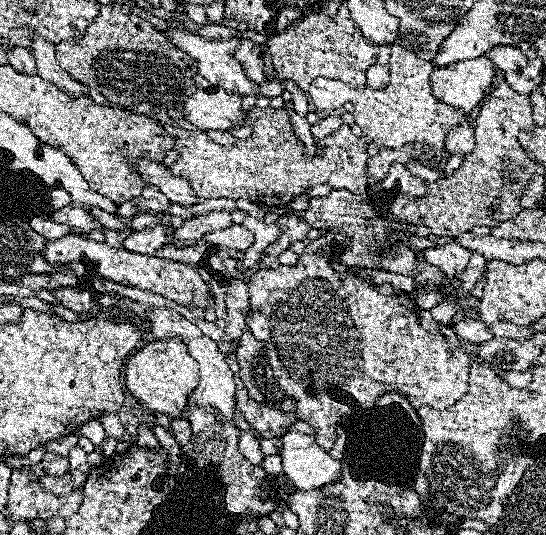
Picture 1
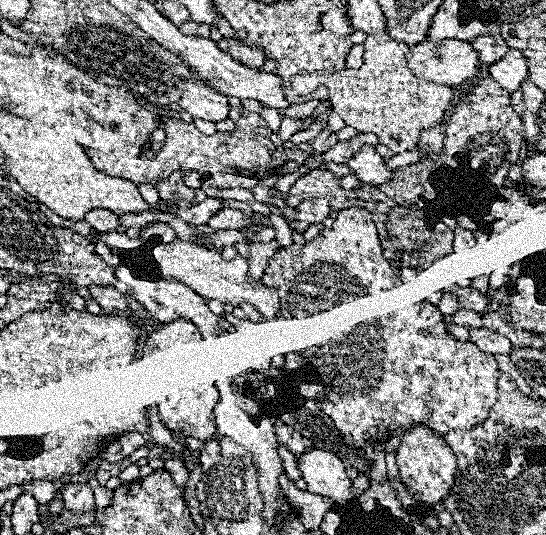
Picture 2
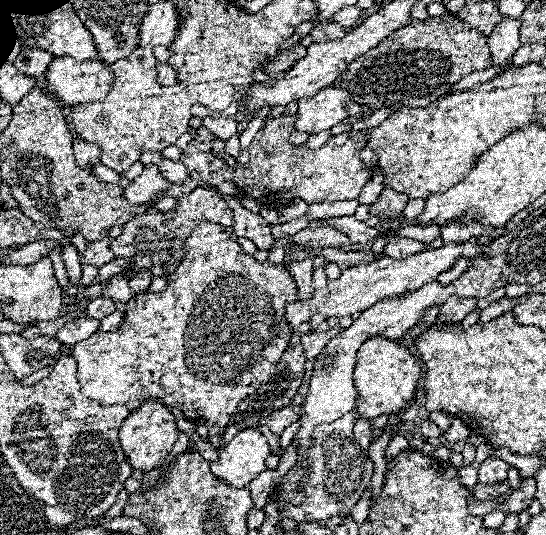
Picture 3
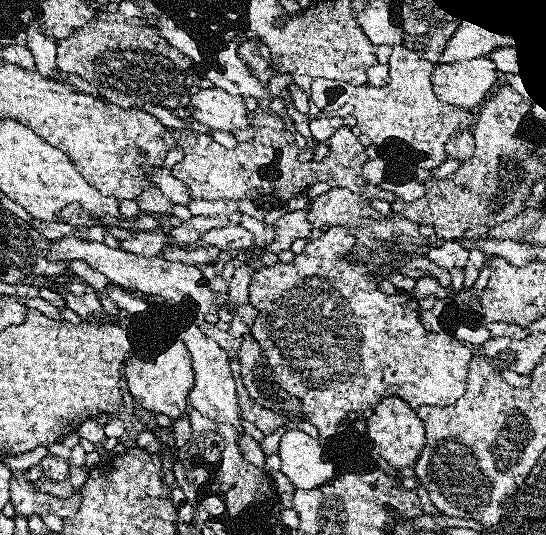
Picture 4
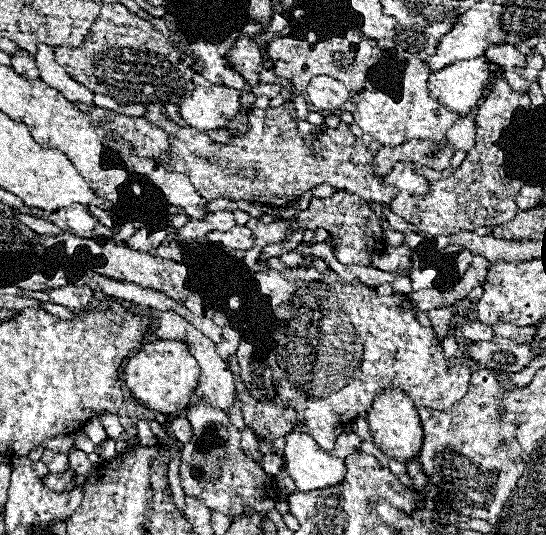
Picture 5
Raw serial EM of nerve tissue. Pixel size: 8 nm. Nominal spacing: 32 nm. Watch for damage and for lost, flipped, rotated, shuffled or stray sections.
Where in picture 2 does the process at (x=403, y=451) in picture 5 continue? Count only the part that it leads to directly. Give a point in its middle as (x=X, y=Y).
(x=427, y=466)

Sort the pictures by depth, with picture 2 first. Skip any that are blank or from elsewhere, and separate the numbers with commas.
2, 3, 4, 1, 5

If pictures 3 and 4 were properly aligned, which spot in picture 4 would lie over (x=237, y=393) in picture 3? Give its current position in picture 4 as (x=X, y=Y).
(x=308, y=393)

